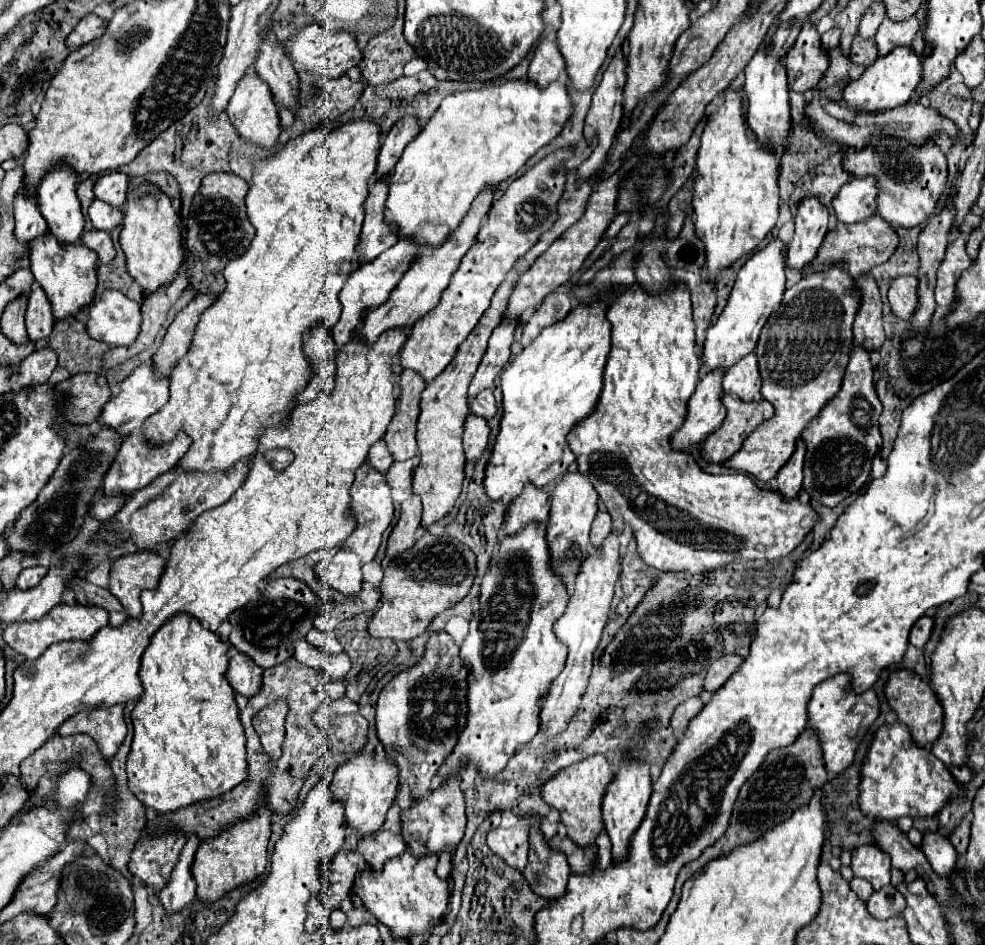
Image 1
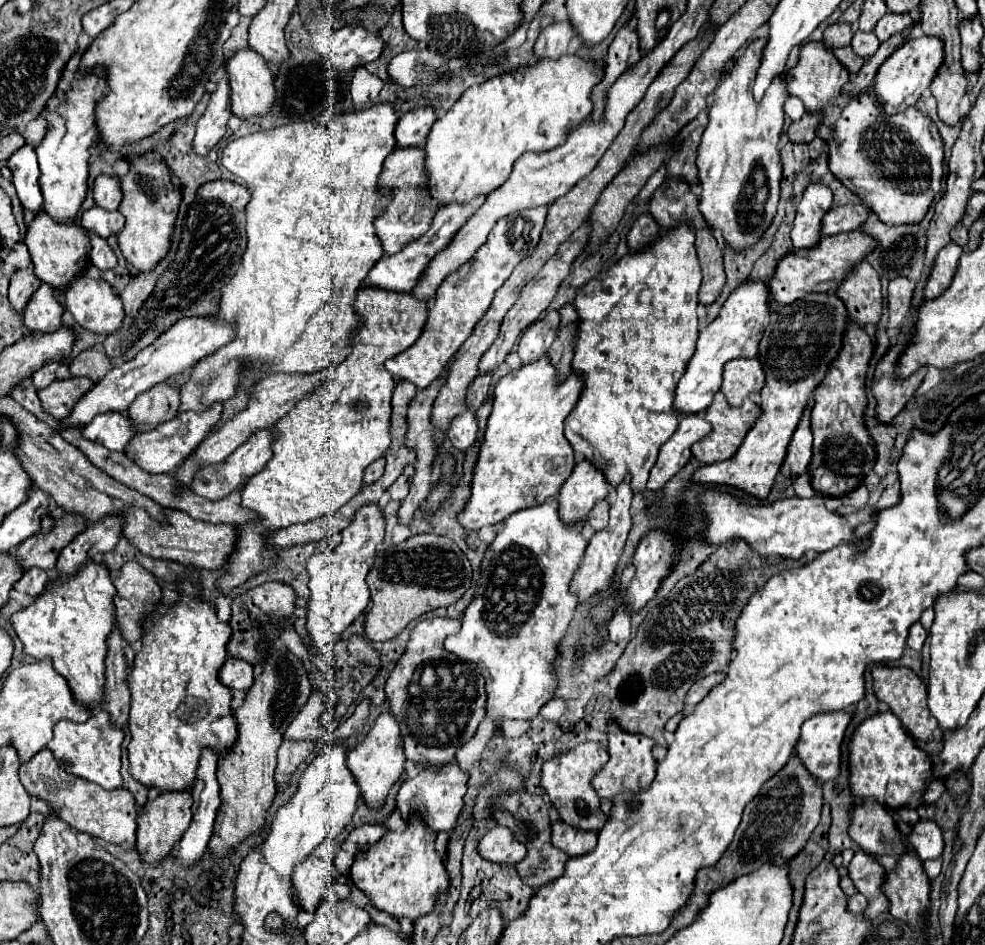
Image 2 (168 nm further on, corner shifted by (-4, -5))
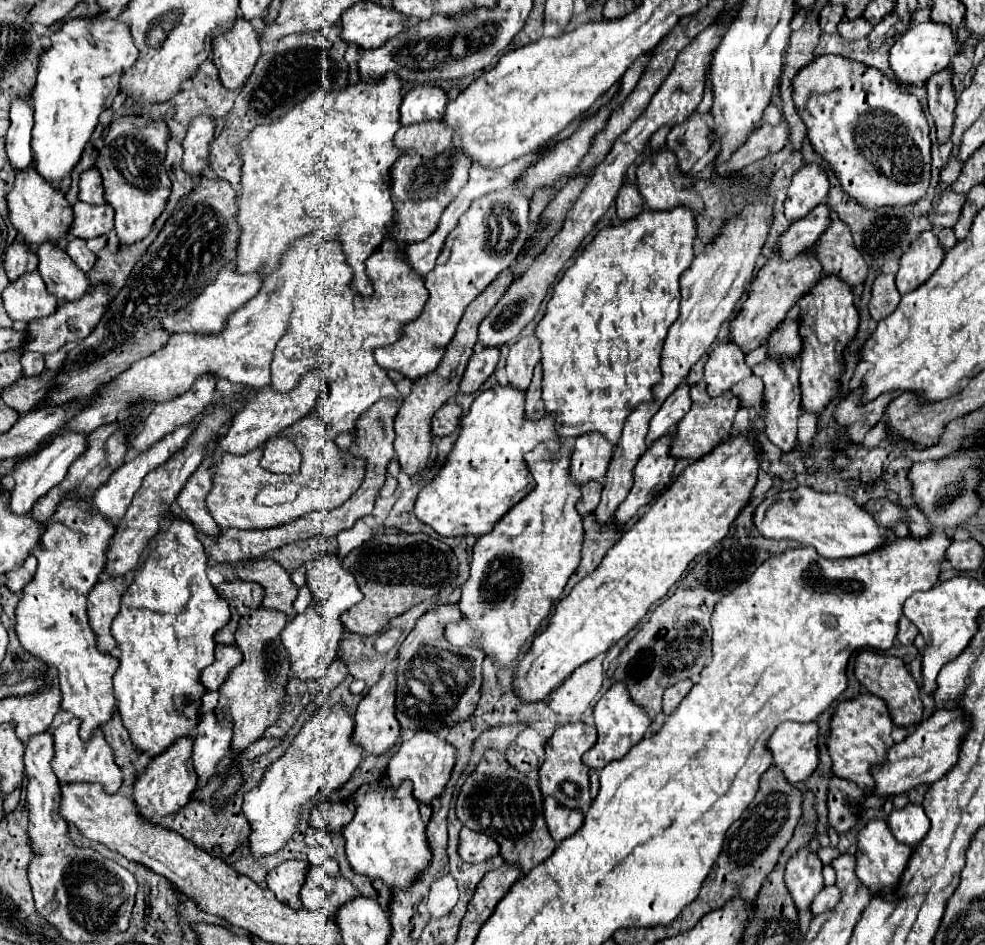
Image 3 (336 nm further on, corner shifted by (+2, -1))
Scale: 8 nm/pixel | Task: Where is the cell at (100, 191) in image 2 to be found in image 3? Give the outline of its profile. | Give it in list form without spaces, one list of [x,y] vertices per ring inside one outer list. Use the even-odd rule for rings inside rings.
[[[93,167],[89,171],[81,173],[81,181],[79,181],[79,199],[85,203],[93,203],[93,205],[103,205],[105,197],[103,197],[103,179],[99,175],[99,171]]]

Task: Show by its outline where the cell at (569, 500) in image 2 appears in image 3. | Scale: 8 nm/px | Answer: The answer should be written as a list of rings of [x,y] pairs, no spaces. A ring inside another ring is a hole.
[[[581,435],[575,441],[575,449],[571,455],[571,479],[577,485],[585,485],[589,481],[601,481],[607,473],[607,465],[611,461],[613,447],[603,439],[603,435]]]

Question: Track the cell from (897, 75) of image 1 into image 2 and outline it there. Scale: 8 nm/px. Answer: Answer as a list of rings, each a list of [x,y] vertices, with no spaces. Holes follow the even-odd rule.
[[[923,35],[917,39],[905,41],[893,55],[889,55],[883,63],[883,67],[877,73],[877,79],[873,83],[873,91],[877,99],[881,101],[883,109],[887,113],[899,113],[907,107],[915,105],[921,93],[931,85],[931,79],[935,79],[939,67],[943,63],[943,43],[937,37]]]

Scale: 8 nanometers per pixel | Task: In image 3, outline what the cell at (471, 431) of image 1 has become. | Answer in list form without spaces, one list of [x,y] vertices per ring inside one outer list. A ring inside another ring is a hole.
[[[445,403],[435,413],[435,419],[433,419],[433,435],[437,435],[437,437],[451,435],[459,427],[461,415],[463,415],[461,405],[457,405],[457,403]]]

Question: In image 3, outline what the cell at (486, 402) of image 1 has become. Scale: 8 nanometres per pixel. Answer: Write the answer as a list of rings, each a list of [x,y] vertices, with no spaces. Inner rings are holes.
[[[487,349],[487,351],[473,353],[473,357],[469,359],[469,365],[463,373],[463,379],[461,379],[461,391],[465,395],[477,393],[481,389],[481,385],[485,383],[485,379],[489,375],[493,375],[497,361],[499,361],[499,349]]]

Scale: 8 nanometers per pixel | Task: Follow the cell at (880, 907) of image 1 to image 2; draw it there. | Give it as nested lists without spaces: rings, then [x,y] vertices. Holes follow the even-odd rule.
[[[855,893],[855,895],[851,895],[851,897],[847,899],[847,907],[849,907],[849,911],[851,911],[851,913],[861,915],[861,913],[863,913],[863,909],[867,907],[867,901],[865,901],[865,897],[863,897],[861,893]]]

